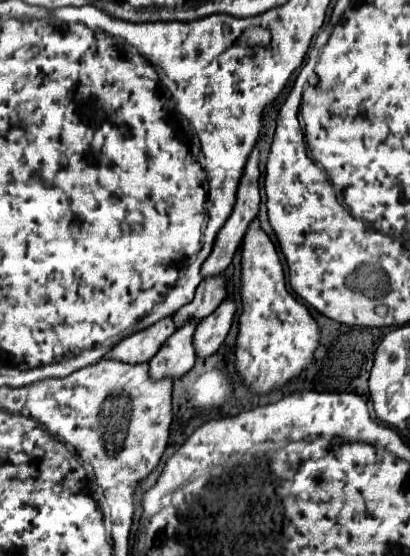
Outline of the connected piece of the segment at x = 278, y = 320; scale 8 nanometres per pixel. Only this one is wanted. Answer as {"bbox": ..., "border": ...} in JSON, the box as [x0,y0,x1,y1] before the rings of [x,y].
{"bbox":[236,218,320,394],"border":[[[254,218],[248,226],[244,240],[242,240],[242,314],[240,314],[240,334],[236,340],[236,370],[244,378],[246,386],[250,386],[252,392],[266,394],[274,388],[284,386],[292,376],[300,374],[312,360],[312,354],[318,346],[320,332],[314,322],[314,318],[308,314],[308,308],[300,304],[284,284],[284,272],[282,264],[276,252],[276,246],[268,238],[268,234],[260,228],[260,220]]]}

